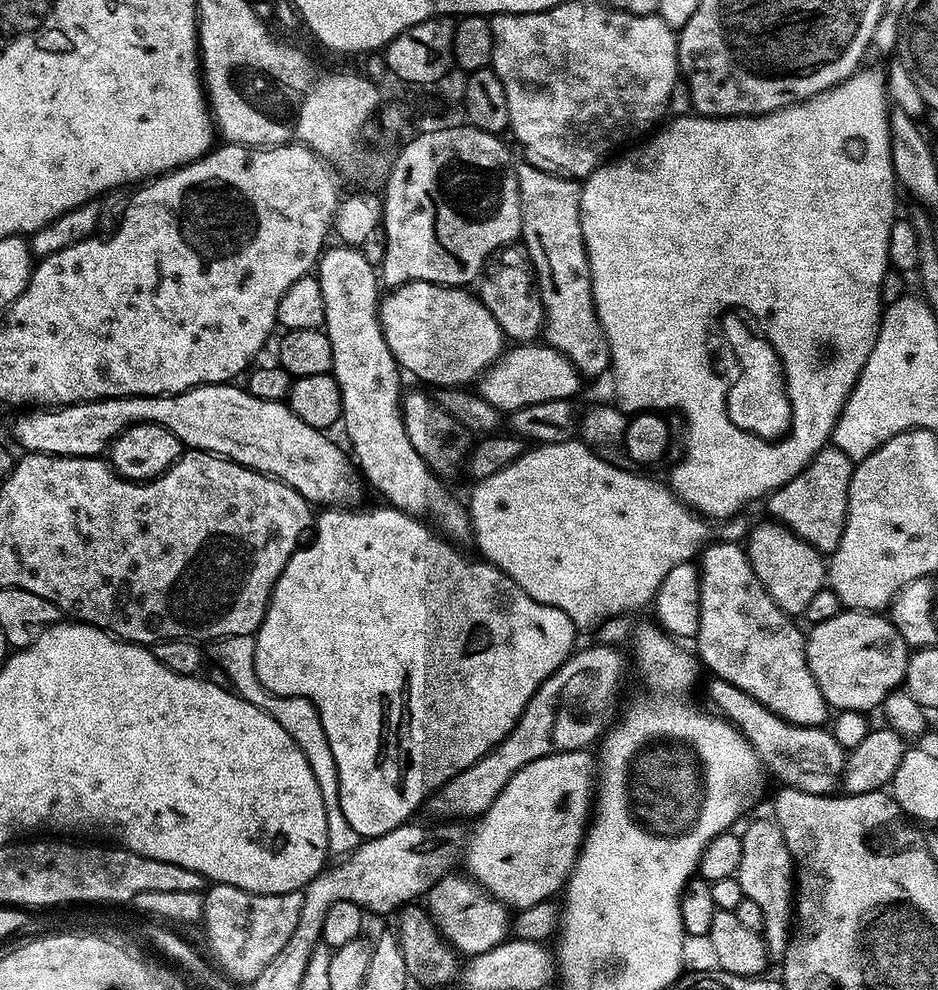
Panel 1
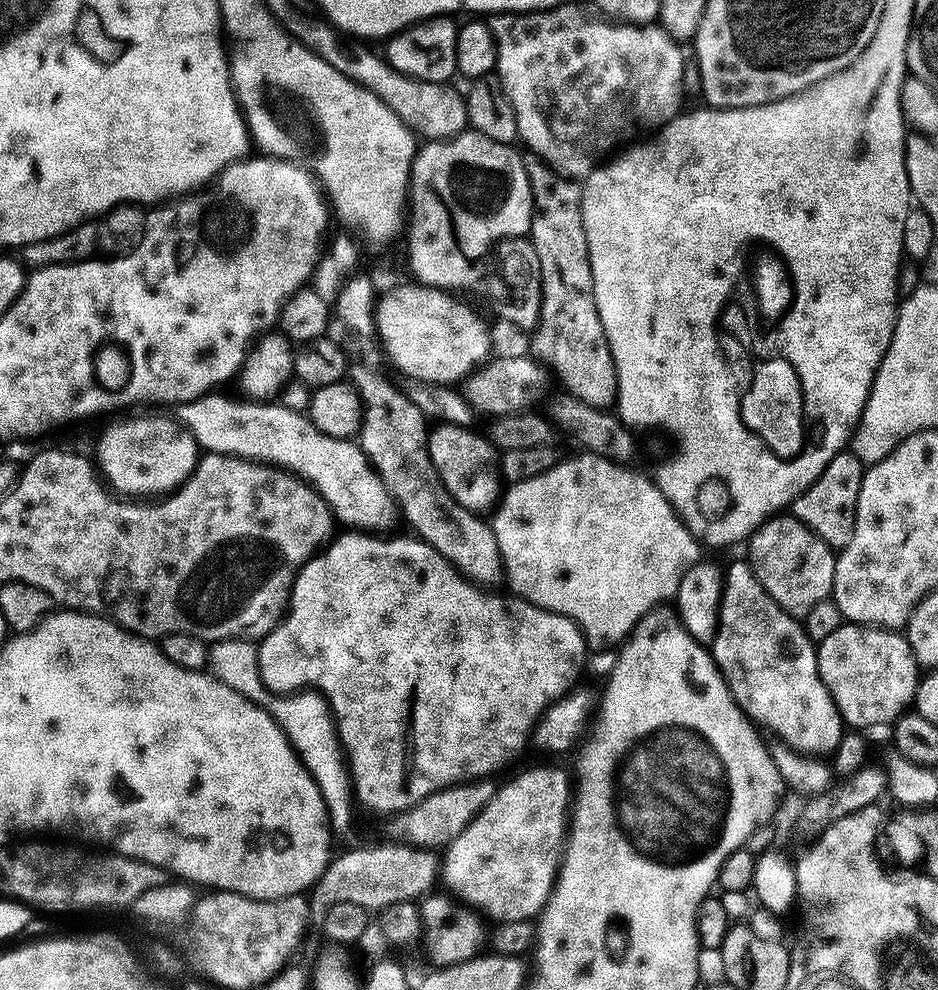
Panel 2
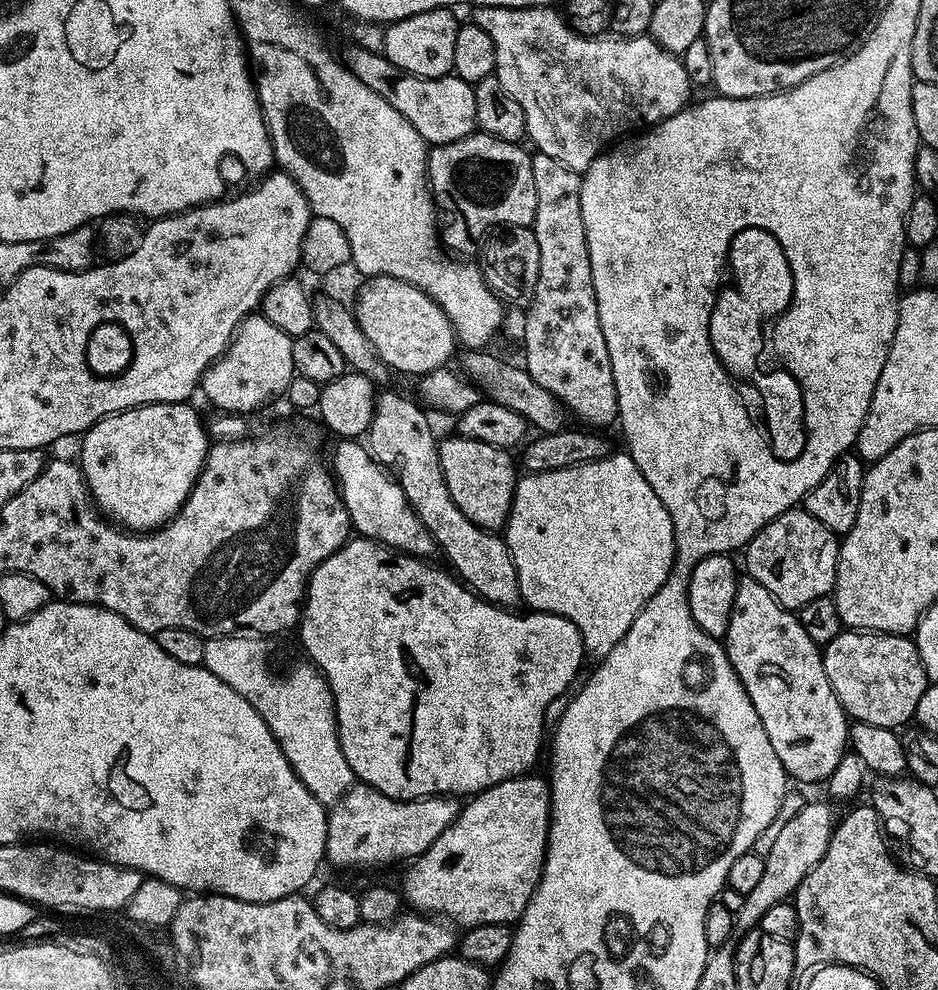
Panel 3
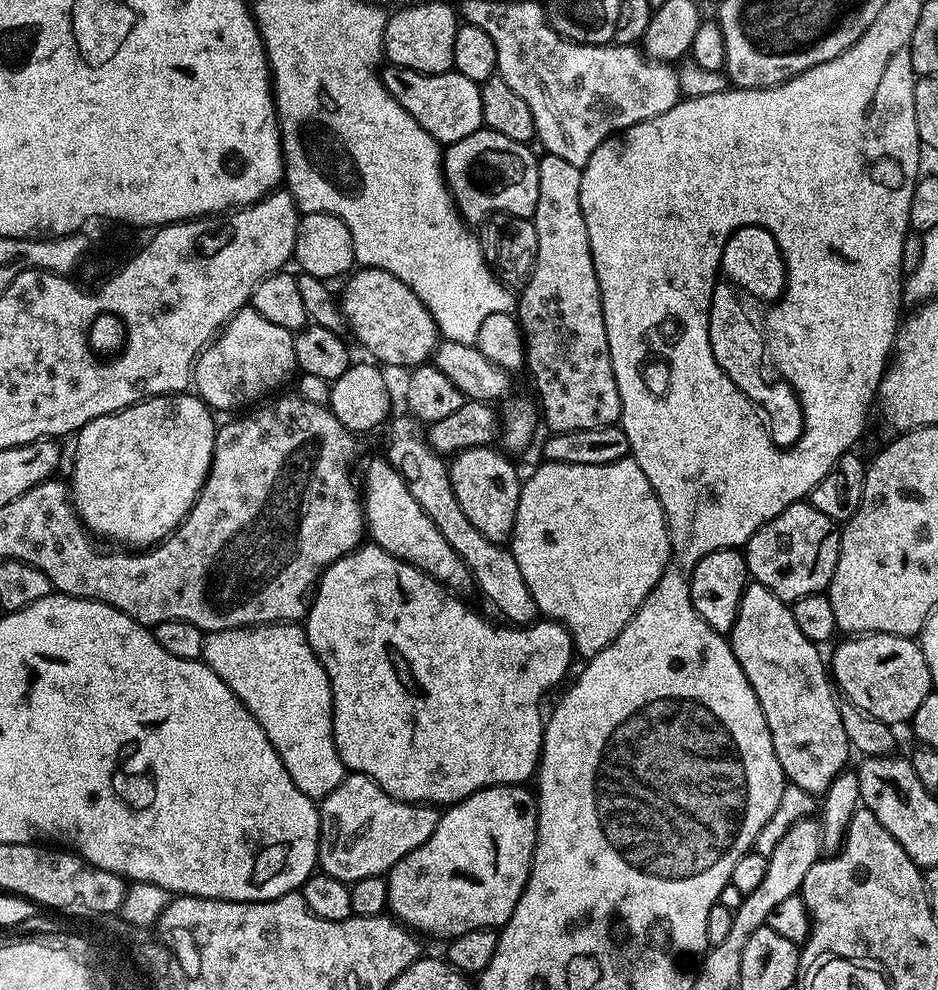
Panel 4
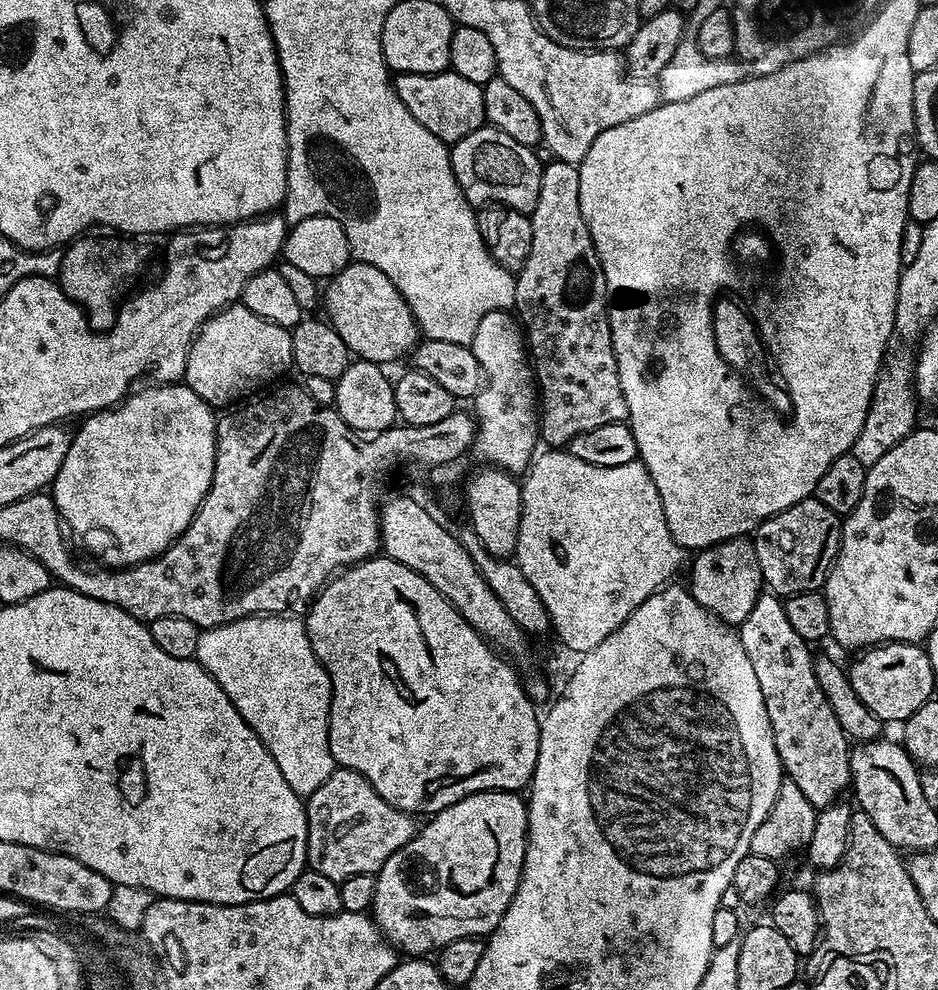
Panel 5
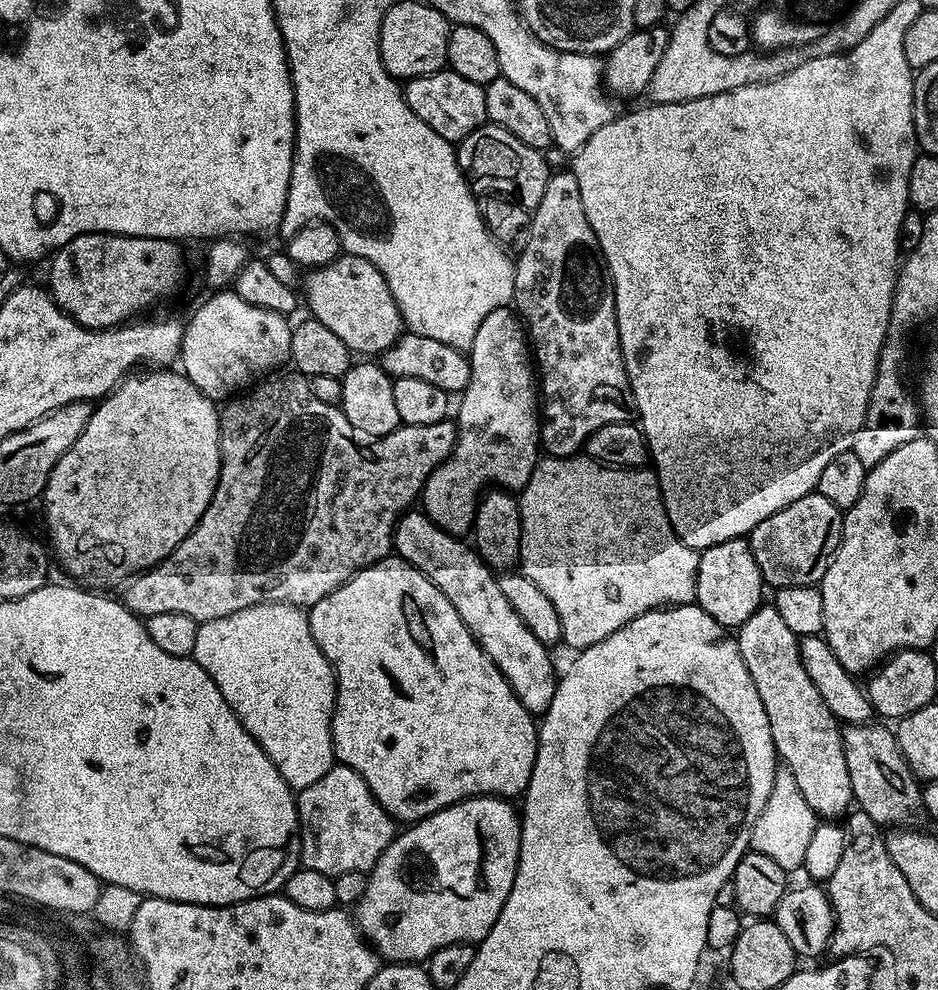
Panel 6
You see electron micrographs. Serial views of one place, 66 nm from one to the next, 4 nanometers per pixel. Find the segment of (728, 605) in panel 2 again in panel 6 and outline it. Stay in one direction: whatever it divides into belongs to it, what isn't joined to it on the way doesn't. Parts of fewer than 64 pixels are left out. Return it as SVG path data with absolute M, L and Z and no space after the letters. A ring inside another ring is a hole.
M761 606L740 625L736 645L746 662L746 670L750 670L750 678L754 678L766 718L770 718L770 734L774 738L776 755L783 767L794 774L794 782L798 782L802 798L810 802L810 810L814 810L817 817L843 817L854 804L850 770L844 753L844 734L826 702L822 702L814 682L810 682L806 675L806 666L802 666L800 657L800 640L794 630L787 628L775 606Z

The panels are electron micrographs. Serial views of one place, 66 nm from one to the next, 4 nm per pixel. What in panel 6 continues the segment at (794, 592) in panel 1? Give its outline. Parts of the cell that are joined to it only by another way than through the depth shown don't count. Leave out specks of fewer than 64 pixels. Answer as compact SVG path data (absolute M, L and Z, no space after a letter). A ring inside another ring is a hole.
M815 491L798 498L798 502L790 502L778 514L770 514L766 522L758 522L750 534L750 543L765 585L773 589L819 585L840 545L843 527L842 510Z

